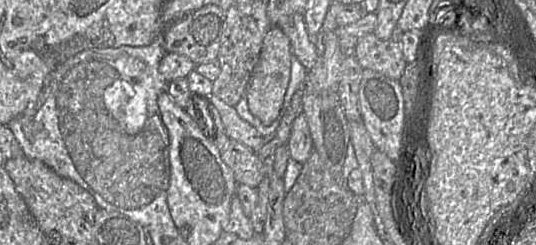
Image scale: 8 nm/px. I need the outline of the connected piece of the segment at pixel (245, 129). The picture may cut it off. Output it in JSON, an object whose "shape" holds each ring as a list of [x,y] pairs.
{"shape":[[[214,95],[208,96],[208,99],[218,110],[225,133],[229,139],[237,140],[253,151],[257,151],[263,140],[260,133],[252,125],[244,121],[234,107],[229,106]]]}

